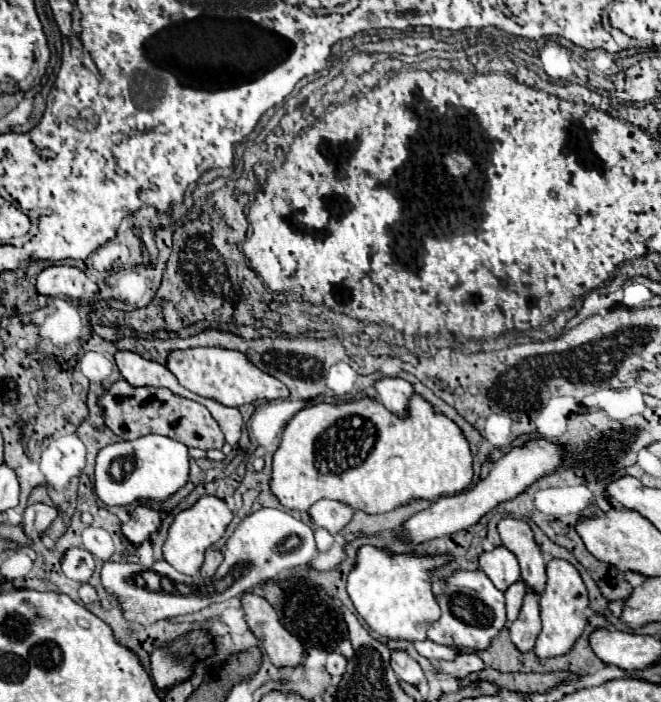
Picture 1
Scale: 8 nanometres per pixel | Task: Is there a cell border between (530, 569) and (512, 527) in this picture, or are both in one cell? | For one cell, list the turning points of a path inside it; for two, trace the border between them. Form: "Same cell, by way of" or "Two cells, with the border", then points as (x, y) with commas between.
Same cell, by way of (533, 567)

